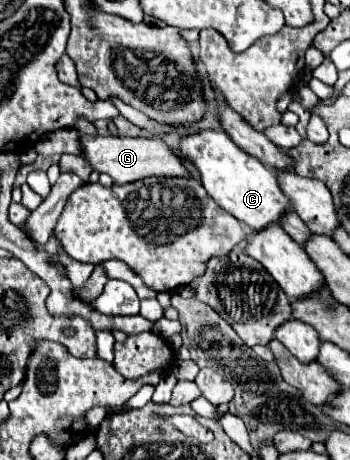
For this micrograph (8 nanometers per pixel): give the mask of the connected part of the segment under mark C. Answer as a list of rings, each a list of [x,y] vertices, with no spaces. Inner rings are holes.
[[[203,129],[181,135],[179,155],[195,165],[209,197],[251,229],[261,229],[263,225],[279,221],[285,211],[293,209],[289,199],[279,189],[275,171],[265,167],[253,155],[241,151],[225,131]]]

